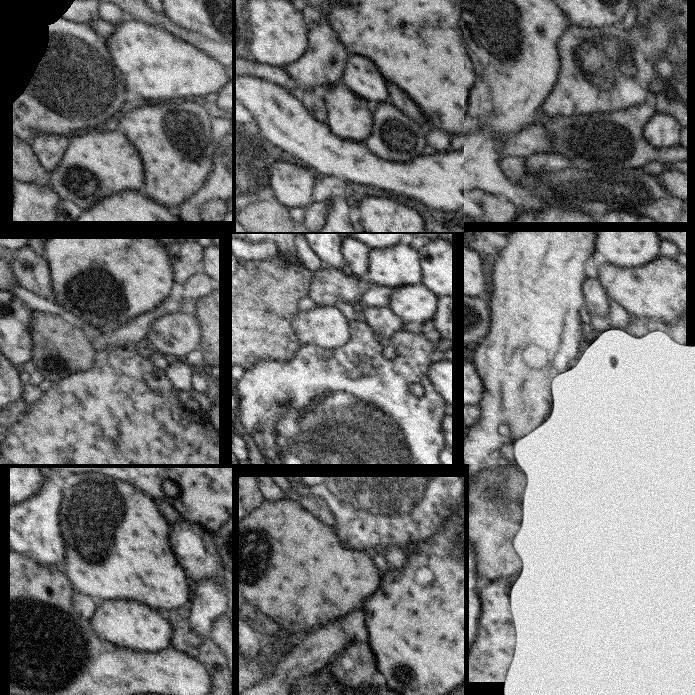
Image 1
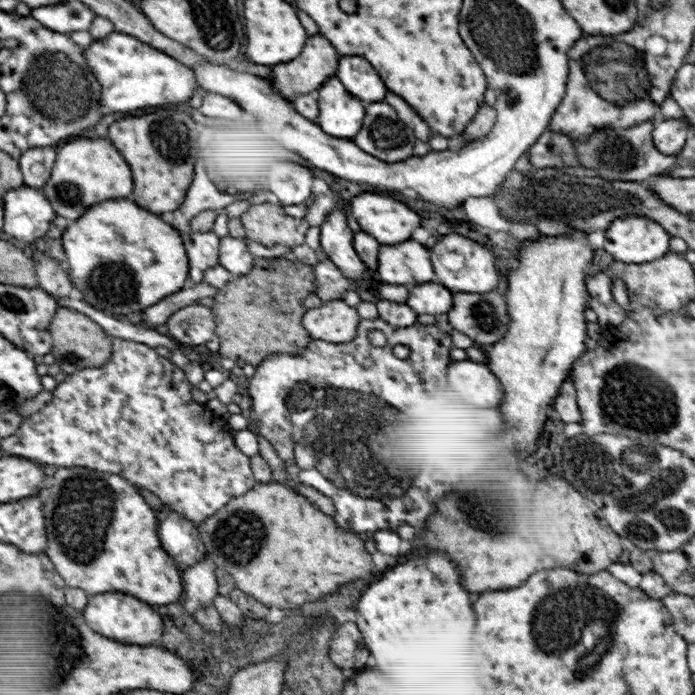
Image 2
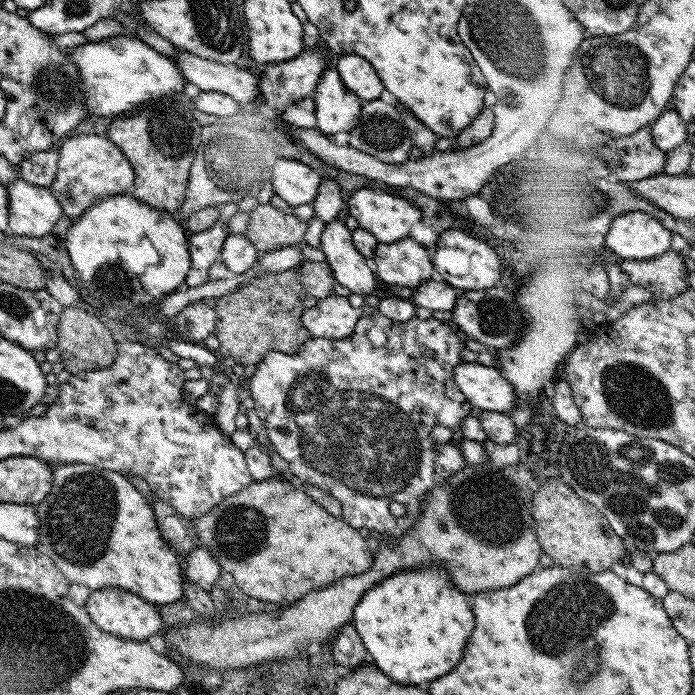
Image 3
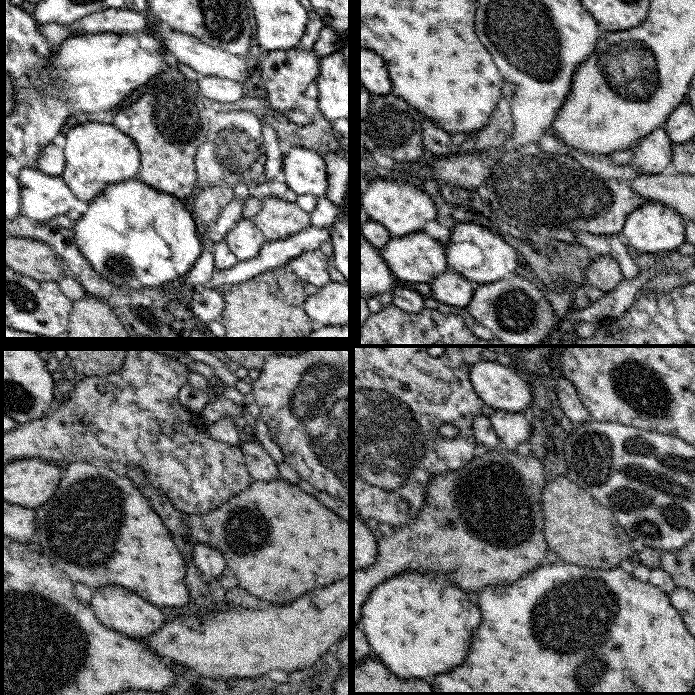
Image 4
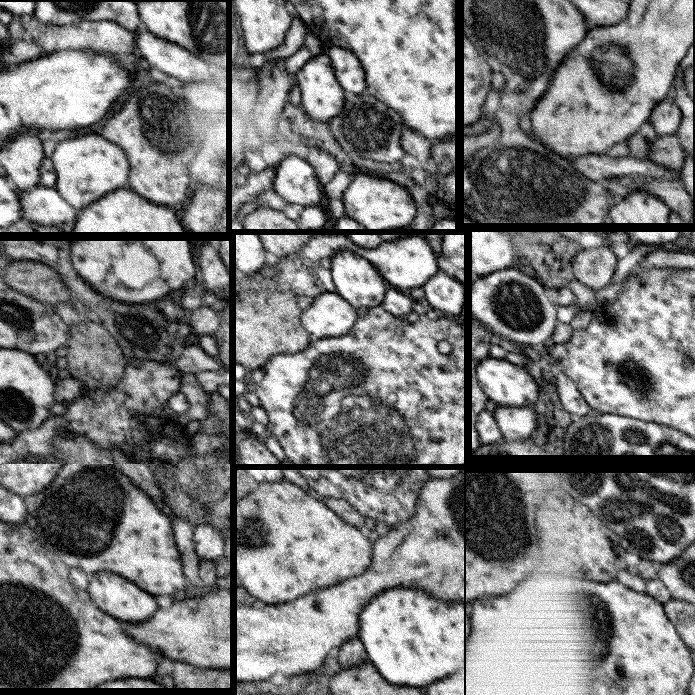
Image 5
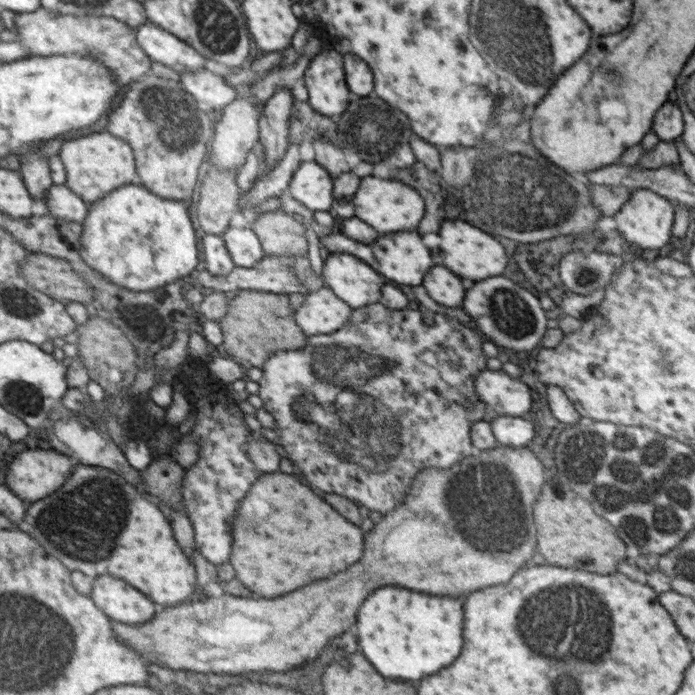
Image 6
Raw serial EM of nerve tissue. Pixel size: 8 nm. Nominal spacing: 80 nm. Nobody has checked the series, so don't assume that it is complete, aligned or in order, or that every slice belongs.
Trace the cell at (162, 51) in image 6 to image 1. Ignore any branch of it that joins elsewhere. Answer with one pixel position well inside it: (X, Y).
(503, 10)

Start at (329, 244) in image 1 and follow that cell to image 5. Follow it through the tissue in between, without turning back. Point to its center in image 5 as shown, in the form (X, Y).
(355, 280)

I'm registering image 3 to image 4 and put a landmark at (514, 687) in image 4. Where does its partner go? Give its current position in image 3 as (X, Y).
(507, 690)

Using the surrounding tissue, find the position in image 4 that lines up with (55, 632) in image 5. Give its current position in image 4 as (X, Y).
(60, 642)

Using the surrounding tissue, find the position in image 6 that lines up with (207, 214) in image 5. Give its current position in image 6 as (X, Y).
(214, 212)

